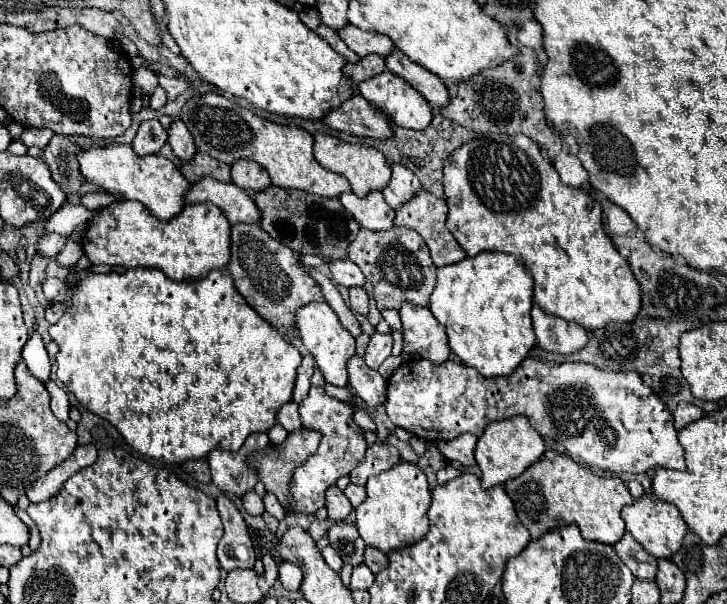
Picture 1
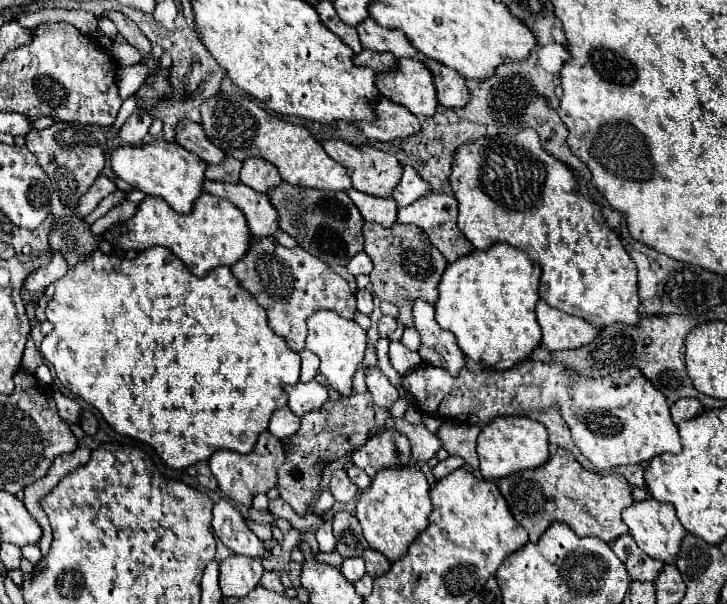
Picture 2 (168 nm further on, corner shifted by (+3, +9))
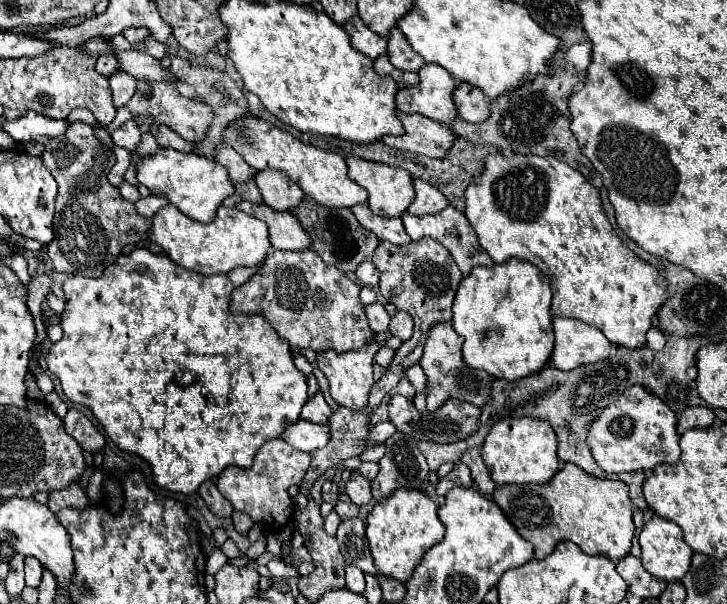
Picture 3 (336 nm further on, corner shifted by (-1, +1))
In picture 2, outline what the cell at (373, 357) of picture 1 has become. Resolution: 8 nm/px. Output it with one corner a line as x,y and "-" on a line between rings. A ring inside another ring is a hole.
381,317
379,319
379,337
385,337
385,339
389,339
389,335
393,333
397,329
397,321
395,321
395,317

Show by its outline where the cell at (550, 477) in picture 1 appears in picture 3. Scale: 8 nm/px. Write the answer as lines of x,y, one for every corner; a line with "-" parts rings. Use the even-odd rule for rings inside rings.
565,463
561,471
547,483
547,485
501,485
493,493
495,503
501,507
509,523
517,529
517,533
527,539
535,549
535,559
545,559
559,541
573,541
579,545
587,555
603,555
611,561
619,561
621,557
629,555
631,539
635,533
635,525
631,519
633,505
629,499
629,487
623,481
611,481
611,479
595,479
587,475
583,469
579,469
573,463

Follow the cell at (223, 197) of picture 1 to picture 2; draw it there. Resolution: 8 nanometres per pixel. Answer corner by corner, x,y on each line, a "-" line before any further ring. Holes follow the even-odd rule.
209,179
203,181
203,191
229,199
235,207
239,207
247,219
249,231
255,237
259,235
267,237
279,229
277,227
279,217
265,193
253,191
243,183
223,183
223,181
209,181

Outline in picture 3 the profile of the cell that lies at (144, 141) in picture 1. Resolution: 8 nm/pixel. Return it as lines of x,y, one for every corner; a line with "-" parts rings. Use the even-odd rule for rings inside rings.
125,121
119,129
111,133
111,139
117,147
123,147
127,151
133,151
141,139
141,131
133,121

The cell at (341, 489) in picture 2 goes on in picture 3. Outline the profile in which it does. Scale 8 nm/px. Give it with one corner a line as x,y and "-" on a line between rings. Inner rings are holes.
357,471
351,473
351,479
345,485
345,493
349,495
349,499
357,505
367,505
373,495
371,495
371,479
359,475

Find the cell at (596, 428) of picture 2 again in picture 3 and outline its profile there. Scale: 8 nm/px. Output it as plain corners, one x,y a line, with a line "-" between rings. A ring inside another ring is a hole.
633,385
627,389
613,405
609,405
599,419
591,423
587,443
589,449
607,473
623,473
623,471
647,471
659,463
675,465
679,461
679,435
677,435
677,417
675,413
653,393
643,389
641,385

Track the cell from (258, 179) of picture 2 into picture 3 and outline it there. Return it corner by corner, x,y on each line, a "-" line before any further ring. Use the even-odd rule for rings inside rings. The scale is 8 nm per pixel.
259,171
255,177
265,205
277,211
291,211
295,209
303,199
305,193
295,185
285,173
281,171

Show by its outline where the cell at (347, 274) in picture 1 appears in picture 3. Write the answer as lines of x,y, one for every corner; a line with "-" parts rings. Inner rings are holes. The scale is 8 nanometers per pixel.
363,261
363,265
359,265
359,269
355,273
357,273
357,279
361,285
367,285
367,287
379,285
379,271
371,261

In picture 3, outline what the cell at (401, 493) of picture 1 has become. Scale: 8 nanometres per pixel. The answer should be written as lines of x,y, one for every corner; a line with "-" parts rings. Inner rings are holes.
397,489
391,497
379,501
367,517
367,539
377,573
401,583
407,583
411,579
425,551
437,545
443,539
443,533
445,527
439,521
437,505
425,493
415,489

